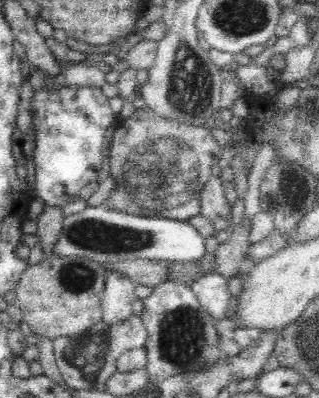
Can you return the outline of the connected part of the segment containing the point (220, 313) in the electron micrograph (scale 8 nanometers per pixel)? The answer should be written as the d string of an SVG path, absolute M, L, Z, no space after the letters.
M209 272L191 285L198 301L215 320L227 318L227 314L233 309L235 297L227 289L227 281L224 276Z

